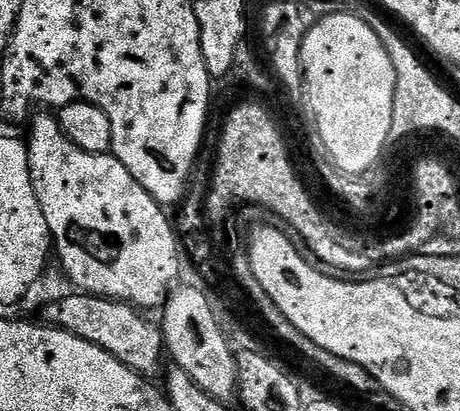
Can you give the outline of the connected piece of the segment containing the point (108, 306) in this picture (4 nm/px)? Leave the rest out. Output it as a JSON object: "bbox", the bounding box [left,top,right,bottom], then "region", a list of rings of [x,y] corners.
{"bbox":[43,295,166,381],"region":[[[72,295],[76,296],[64,296],[57,304],[50,305],[45,310],[43,319],[49,325],[66,330],[70,334],[106,350],[106,354],[118,358],[118,362],[122,362],[122,366],[134,370],[145,380],[155,381],[160,367],[162,367],[162,372],[166,364],[164,334],[159,327],[155,323],[151,324],[144,317],[147,315],[141,314],[133,305],[107,300],[105,296]]]}

